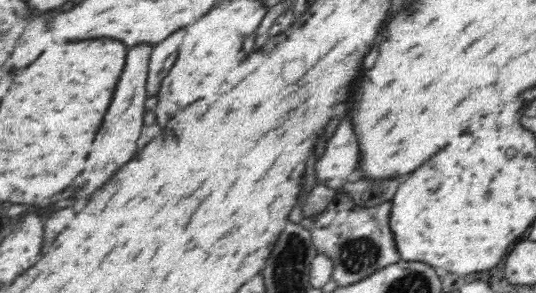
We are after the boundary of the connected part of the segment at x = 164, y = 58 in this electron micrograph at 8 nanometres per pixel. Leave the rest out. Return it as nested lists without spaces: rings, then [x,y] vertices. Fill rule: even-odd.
[[[178,28],[150,51],[149,73],[147,74],[147,96],[159,94],[159,88],[178,56],[178,47],[185,37],[185,28]]]

